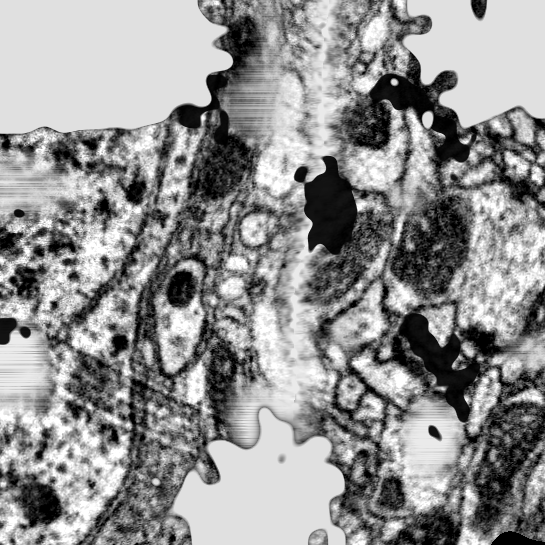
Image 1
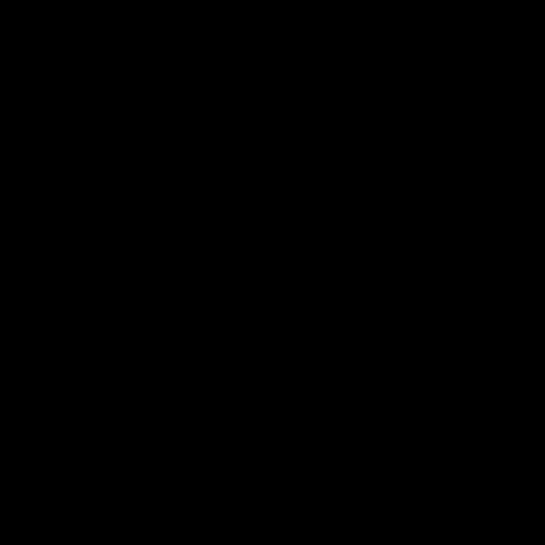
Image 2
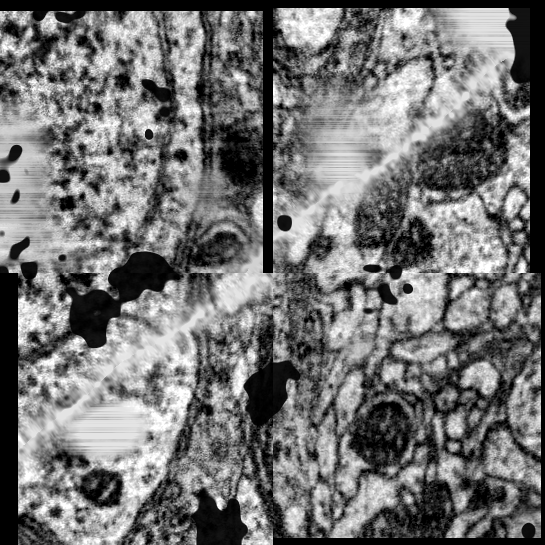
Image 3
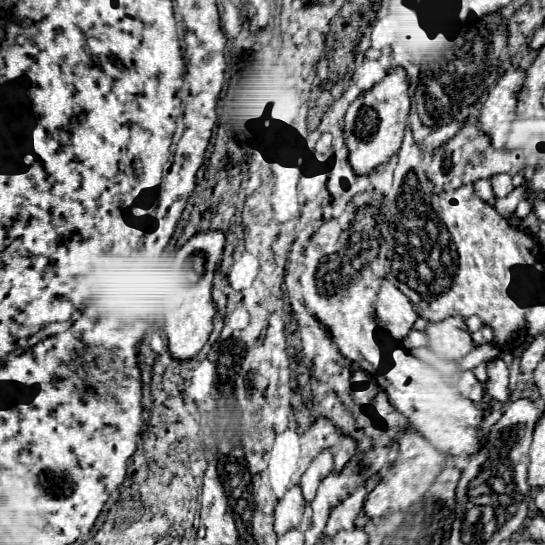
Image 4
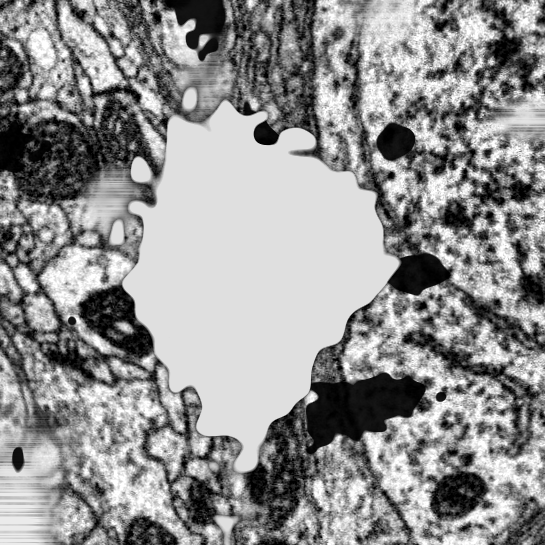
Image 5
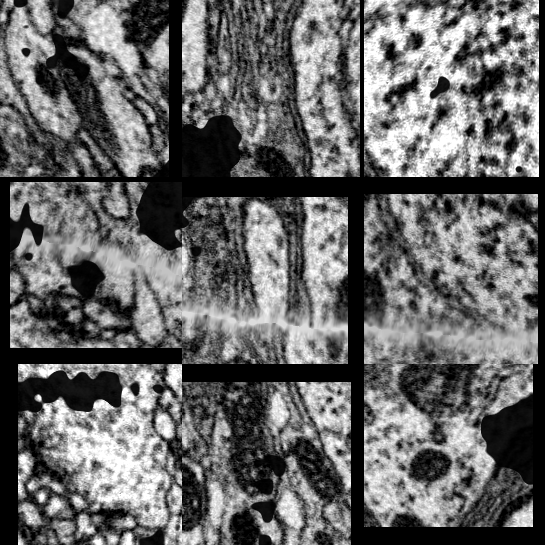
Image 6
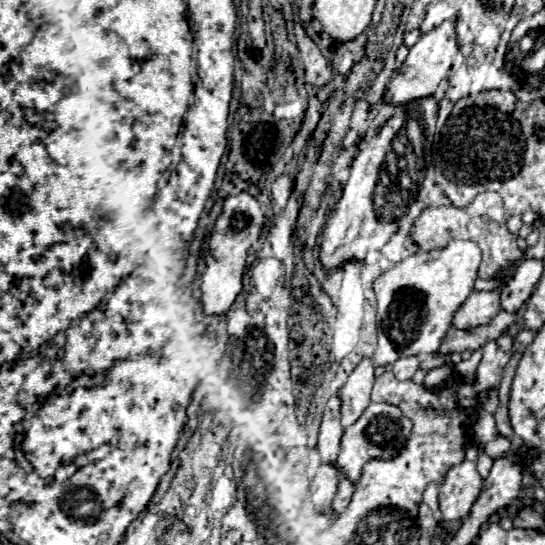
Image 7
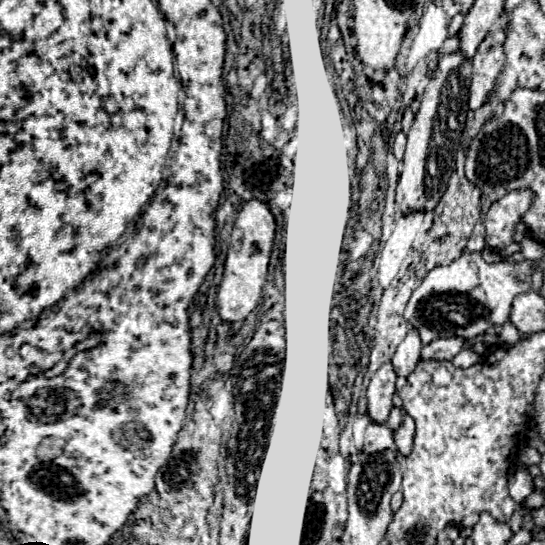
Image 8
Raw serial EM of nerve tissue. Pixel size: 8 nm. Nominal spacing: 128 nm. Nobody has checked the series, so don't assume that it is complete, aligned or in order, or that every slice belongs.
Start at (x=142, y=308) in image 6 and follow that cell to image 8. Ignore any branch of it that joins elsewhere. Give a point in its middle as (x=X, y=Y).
(x=407, y=355)

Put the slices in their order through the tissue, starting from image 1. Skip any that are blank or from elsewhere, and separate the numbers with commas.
1, 4, 3, 7, 5, 8, 6

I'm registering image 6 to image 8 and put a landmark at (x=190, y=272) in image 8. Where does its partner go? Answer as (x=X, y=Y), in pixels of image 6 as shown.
(x=327, y=288)

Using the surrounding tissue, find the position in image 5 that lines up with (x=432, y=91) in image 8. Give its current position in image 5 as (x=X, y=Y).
(x=129, y=100)

